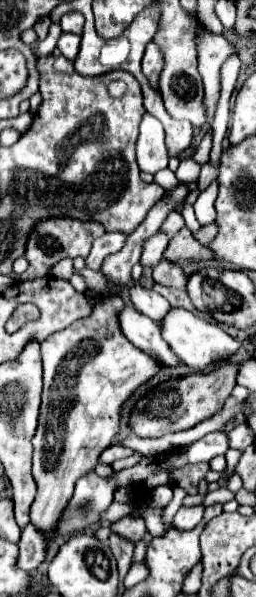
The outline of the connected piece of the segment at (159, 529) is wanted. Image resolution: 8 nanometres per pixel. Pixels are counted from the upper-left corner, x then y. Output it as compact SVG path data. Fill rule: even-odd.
M149 507L149 509L143 513L143 519L145 519L147 531L149 531L153 537L163 535L163 531L167 529L167 527L161 523L161 509L153 509L153 507Z

